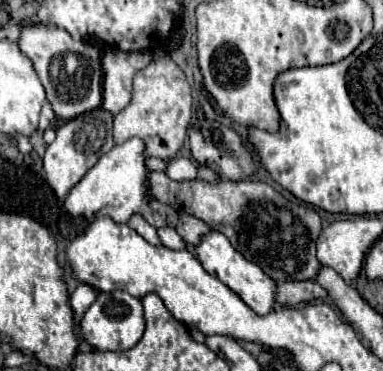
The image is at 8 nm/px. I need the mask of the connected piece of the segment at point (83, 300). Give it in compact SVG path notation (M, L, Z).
M78 285L76 287L76 291L70 297L70 307L72 307L72 313L74 313L74 321L76 323L80 323L82 315L94 303L96 297L98 297L98 293L94 293L94 289L86 289L86 285Z

